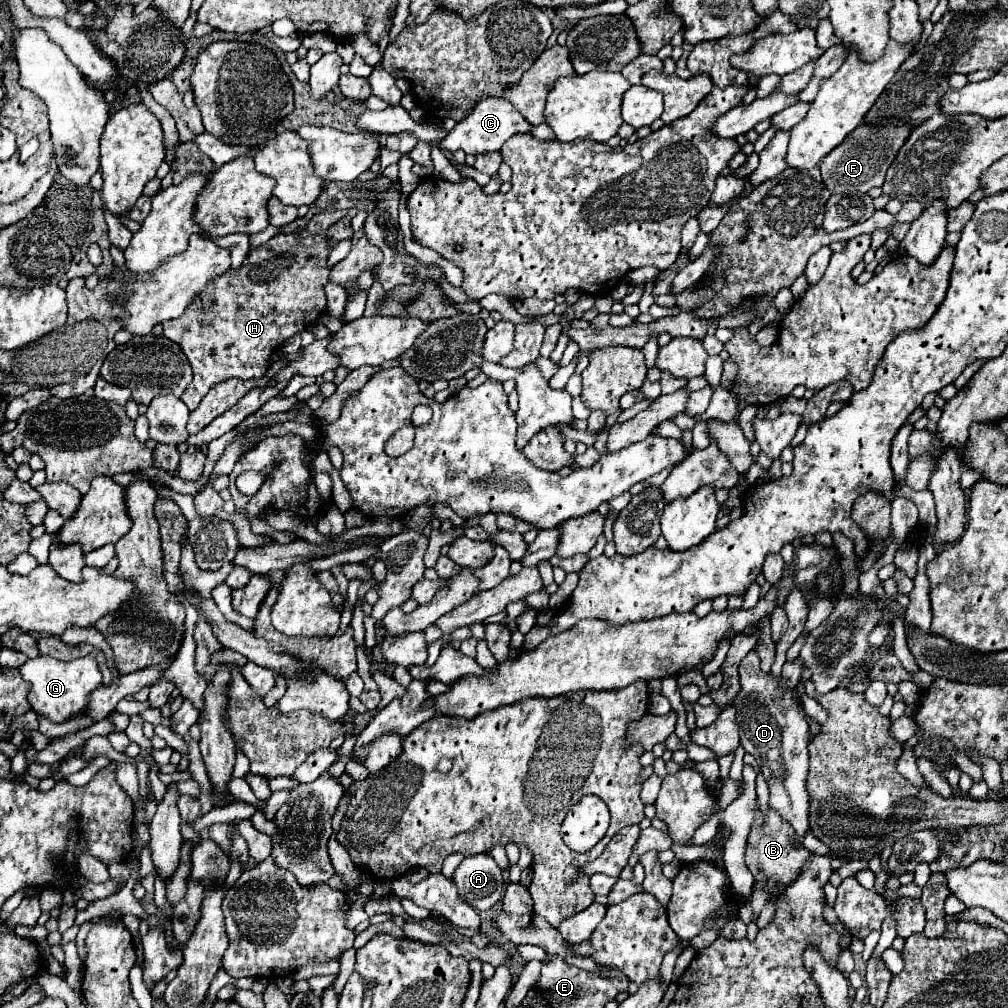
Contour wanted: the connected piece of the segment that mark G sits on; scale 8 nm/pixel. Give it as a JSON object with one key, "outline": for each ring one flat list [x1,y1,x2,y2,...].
{"outline":[[38,657,30,659,20,667,20,673,26,683,30,683,28,703,30,709,52,723,64,723,68,719,80,717,88,711,90,693,96,691,102,685,102,673,98,669,98,663,94,657,82,657,70,663,58,661,54,657]]}

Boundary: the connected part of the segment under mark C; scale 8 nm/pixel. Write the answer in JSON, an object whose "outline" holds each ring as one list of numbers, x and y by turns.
{"outline":[[486,97,470,111,470,115,464,121,460,121,448,133,448,137,440,143,440,147,450,153,462,149,464,153,472,153,472,155,486,153,486,151,500,151,502,145,508,141,508,137,512,137,514,133,530,133,530,129,532,125,514,109,514,105,510,105,510,101]]}

